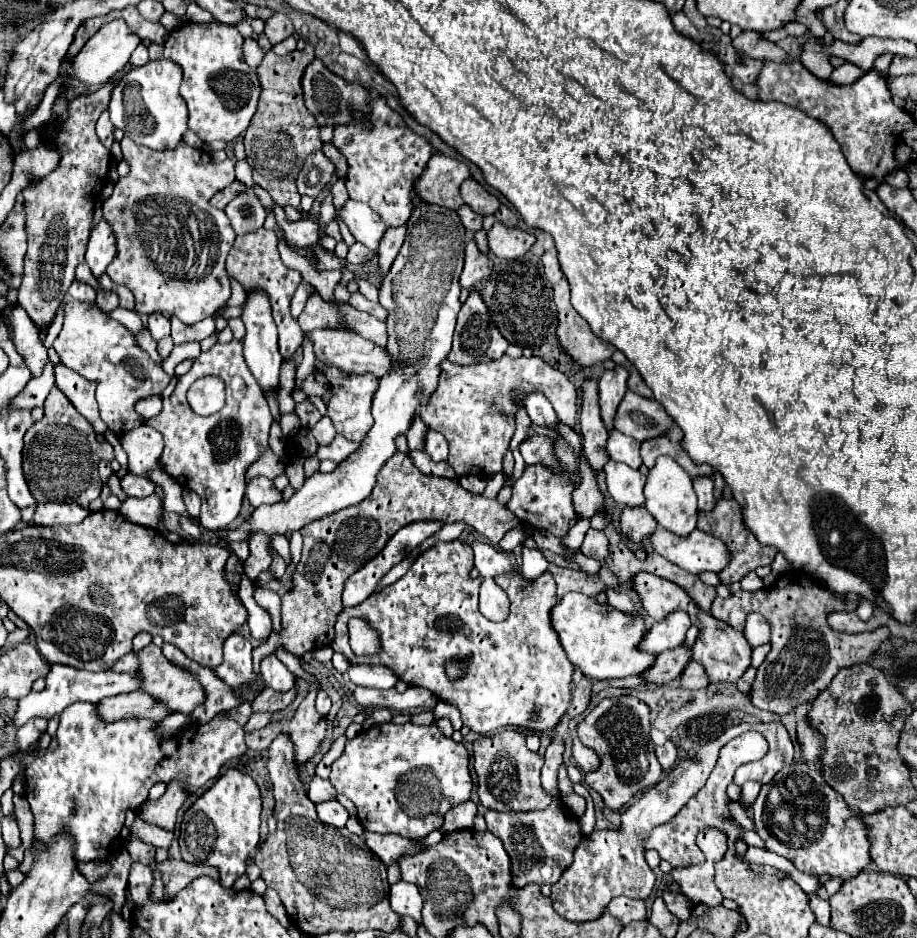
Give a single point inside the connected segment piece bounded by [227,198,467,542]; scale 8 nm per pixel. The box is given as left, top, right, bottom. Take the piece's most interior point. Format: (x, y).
(419, 338)

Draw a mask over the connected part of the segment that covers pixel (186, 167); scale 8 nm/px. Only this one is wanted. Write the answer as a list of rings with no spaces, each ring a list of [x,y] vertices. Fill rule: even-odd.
[[[129,136],[121,140],[121,152],[123,160],[131,166],[131,172],[115,184],[113,194],[103,202],[103,218],[111,224],[117,246],[117,256],[107,266],[109,278],[133,292],[137,314],[175,314],[183,324],[195,324],[213,316],[231,296],[225,258],[235,240],[235,232],[231,230],[225,212],[213,208],[209,198],[235,180],[233,160],[227,158],[223,162],[213,162],[209,154],[205,160],[201,150],[195,150],[185,142],[179,142],[173,150],[149,150],[147,146],[135,144]],[[123,202],[127,202],[127,214],[119,214]]]

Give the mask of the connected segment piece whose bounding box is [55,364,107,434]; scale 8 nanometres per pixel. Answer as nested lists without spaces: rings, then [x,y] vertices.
[[[55,366],[55,378],[57,378],[57,388],[73,402],[73,406],[91,422],[97,434],[105,434],[107,426],[99,418],[97,402],[95,402],[95,384],[85,380],[83,376],[75,374],[67,366]]]

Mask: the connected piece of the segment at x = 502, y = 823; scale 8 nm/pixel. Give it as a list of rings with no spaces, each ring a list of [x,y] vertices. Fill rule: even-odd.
[[[555,798],[545,810],[539,812],[485,812],[487,830],[497,836],[503,842],[503,848],[507,850],[511,858],[511,874],[513,874],[513,886],[525,888],[527,884],[555,884],[563,870],[571,866],[573,852],[579,846],[583,834],[579,828],[579,820],[575,814],[559,800]]]

